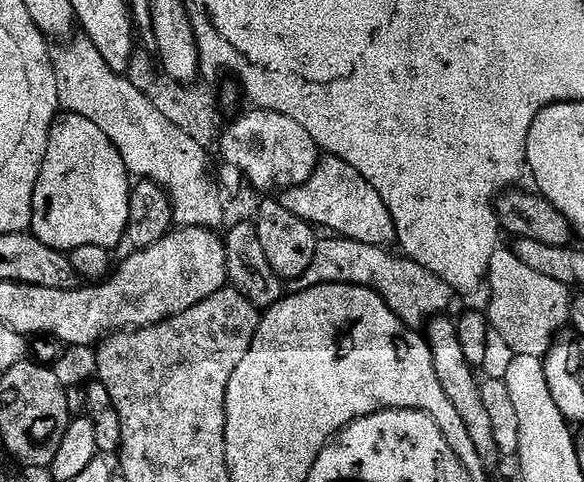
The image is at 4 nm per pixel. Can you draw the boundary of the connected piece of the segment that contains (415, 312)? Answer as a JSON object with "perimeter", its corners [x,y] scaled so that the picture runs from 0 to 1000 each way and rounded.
{"perimeter":[[[591,494],[558,496],[546,504],[545,527],[521,575],[526,598],[538,598],[545,589],[608,589],[618,598],[635,598],[661,620],[661,629],[692,670],[704,676],[716,676],[729,639],[743,647],[736,651],[757,651],[767,643],[764,639],[772,631],[774,618],[779,620],[776,598],[693,529],[673,531],[668,519],[644,506]]]}

